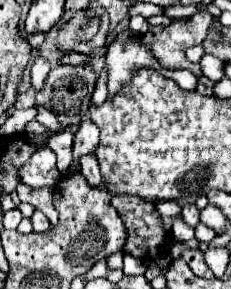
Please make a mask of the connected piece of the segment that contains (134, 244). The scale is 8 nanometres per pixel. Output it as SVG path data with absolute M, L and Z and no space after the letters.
M112 196L112 206L118 210L126 228L122 252L144 260L158 258L164 252L170 234L164 230L156 204L138 196Z

